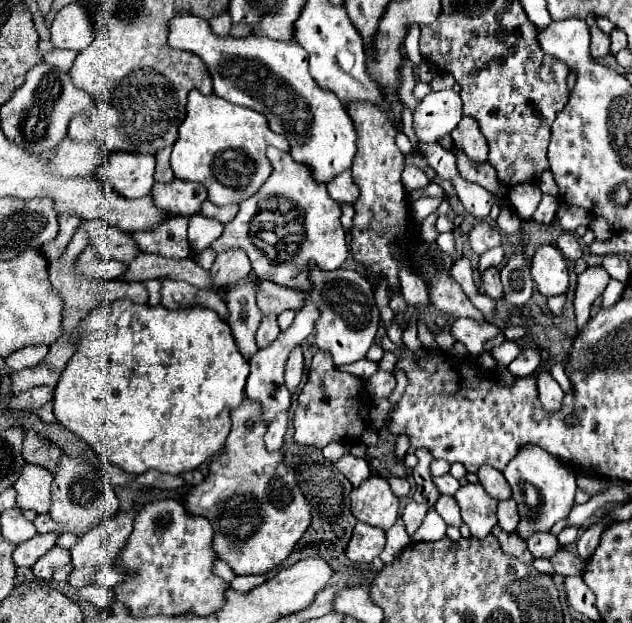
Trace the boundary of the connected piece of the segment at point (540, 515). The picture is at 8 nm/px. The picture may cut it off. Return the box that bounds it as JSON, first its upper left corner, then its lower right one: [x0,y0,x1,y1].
[503,444,575,538]

